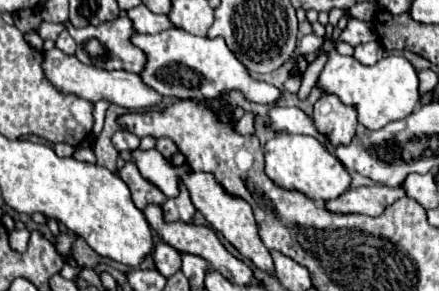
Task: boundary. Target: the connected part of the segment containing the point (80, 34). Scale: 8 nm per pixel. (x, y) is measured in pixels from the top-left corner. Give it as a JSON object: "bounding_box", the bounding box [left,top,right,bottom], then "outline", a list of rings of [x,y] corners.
{"bounding_box":[66,17,146,73],"outline":[[[118,17],[110,23],[102,23],[98,27],[88,25],[82,29],[72,27],[70,23],[66,23],[66,29],[70,31],[70,35],[74,37],[74,41],[78,43],[78,59],[84,65],[92,65],[98,69],[106,69],[106,71],[114,71],[114,69],[122,69],[122,71],[132,71],[132,73],[140,73],[142,65],[146,65],[146,55],[142,53],[142,49],[138,49],[132,43],[134,37],[134,25],[128,17]]]}

